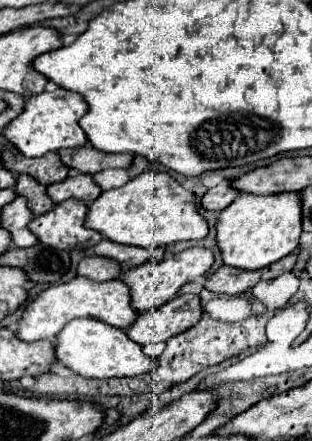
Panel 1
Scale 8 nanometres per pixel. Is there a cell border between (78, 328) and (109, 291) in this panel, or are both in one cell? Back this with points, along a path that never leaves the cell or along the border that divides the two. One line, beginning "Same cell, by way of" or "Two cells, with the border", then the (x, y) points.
Two cells, with the border (53, 342), (56, 334), (73, 319), (96, 319), (104, 324), (126, 330)

